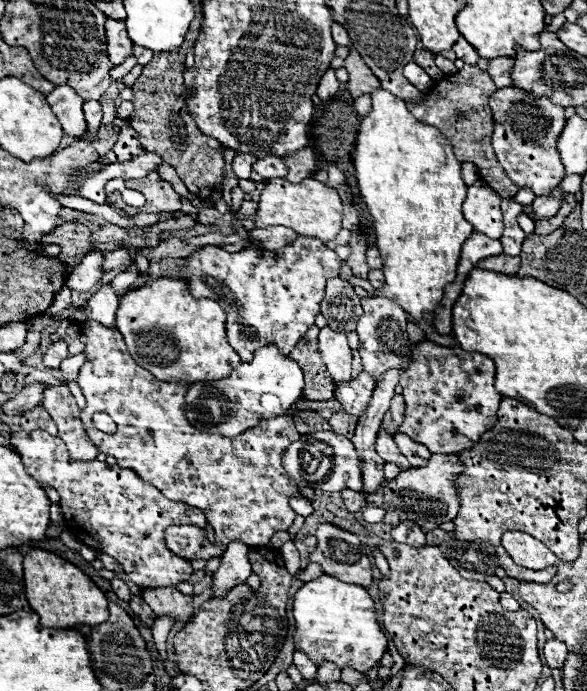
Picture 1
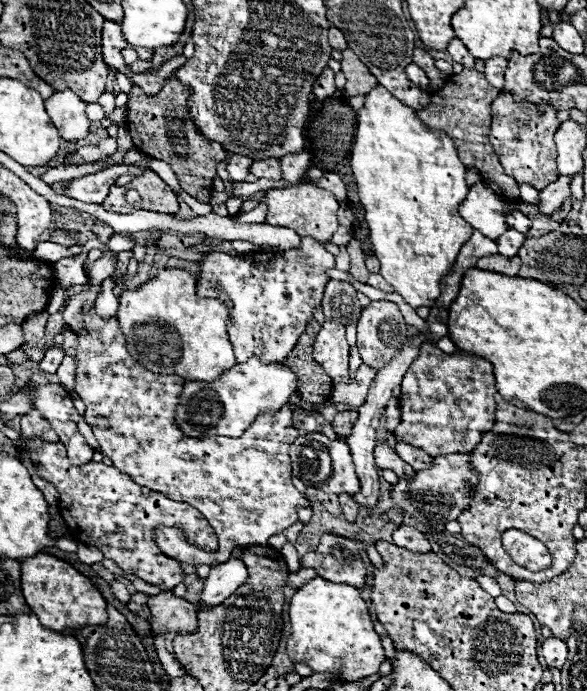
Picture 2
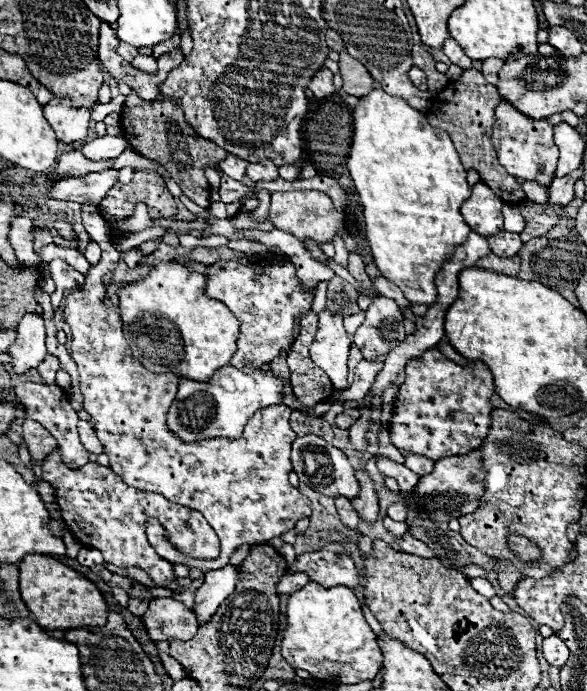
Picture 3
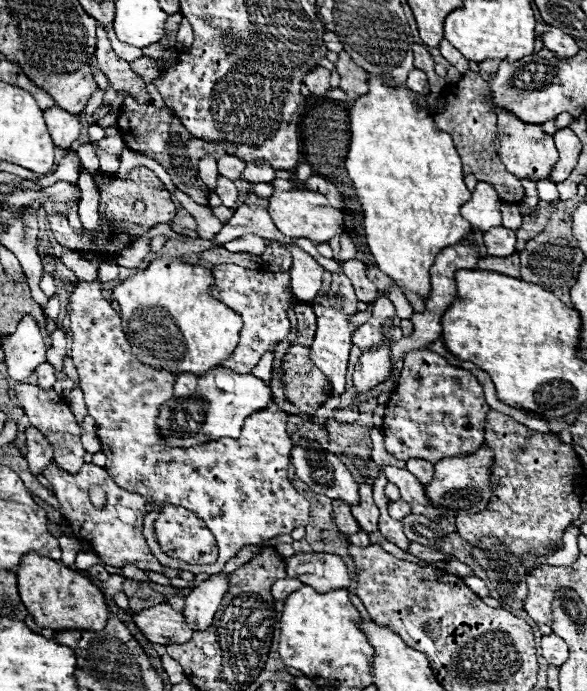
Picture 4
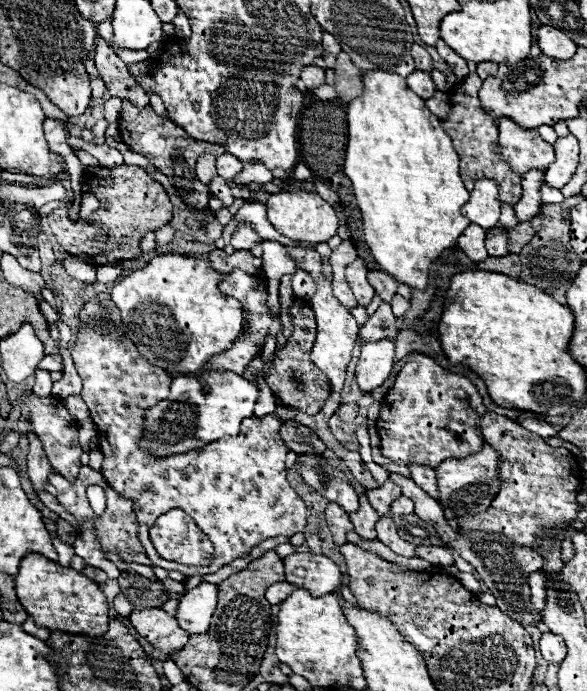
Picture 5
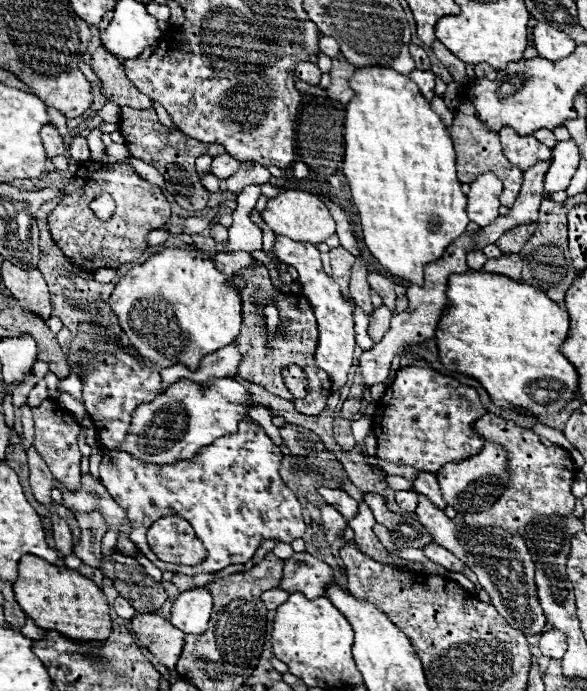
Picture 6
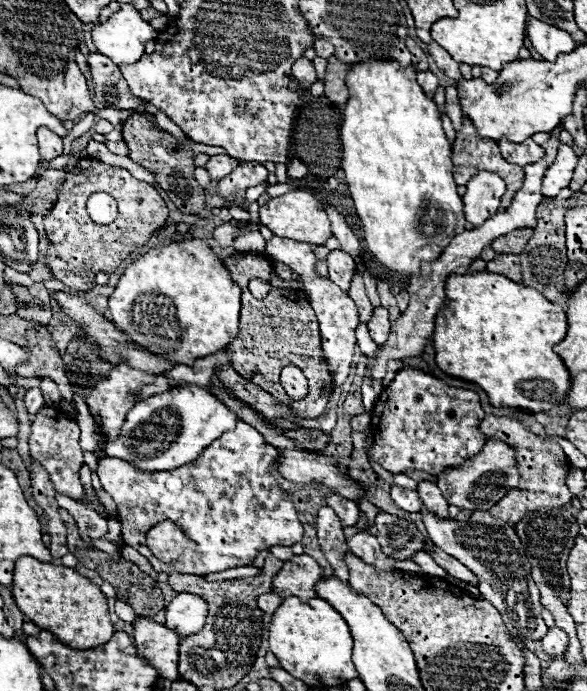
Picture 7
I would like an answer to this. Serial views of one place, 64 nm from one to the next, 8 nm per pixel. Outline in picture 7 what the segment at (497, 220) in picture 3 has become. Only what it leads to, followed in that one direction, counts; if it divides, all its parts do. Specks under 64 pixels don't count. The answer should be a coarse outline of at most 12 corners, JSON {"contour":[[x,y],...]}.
{"contour":[[480,172],[466,184],[464,214],[474,226],[498,212],[504,180]]}

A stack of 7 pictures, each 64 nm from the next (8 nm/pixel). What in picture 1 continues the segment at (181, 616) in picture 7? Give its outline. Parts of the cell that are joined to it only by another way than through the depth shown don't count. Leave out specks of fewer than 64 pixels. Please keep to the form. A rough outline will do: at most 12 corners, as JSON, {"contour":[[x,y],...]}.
{"contour":[[228,544],[212,576],[214,596],[244,584],[252,572],[248,544]]}

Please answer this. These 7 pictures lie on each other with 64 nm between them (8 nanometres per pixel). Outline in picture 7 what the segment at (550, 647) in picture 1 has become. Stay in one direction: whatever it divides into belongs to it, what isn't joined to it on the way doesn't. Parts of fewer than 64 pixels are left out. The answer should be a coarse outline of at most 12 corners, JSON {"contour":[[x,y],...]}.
{"contour":[[550,628],[542,648],[554,658],[562,658],[568,636],[560,628]]}

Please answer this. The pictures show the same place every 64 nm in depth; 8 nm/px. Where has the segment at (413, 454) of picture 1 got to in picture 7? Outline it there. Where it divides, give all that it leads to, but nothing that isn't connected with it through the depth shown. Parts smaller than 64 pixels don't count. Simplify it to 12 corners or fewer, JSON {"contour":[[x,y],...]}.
{"contour":[[418,482],[422,502],[432,514],[448,518],[448,502],[434,482]]}

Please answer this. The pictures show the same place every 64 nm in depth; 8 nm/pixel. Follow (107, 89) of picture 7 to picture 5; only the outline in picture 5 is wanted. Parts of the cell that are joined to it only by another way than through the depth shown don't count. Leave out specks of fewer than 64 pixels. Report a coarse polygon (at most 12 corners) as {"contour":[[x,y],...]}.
{"contour":[[104,38],[96,68],[112,96],[148,106],[148,94]]}

